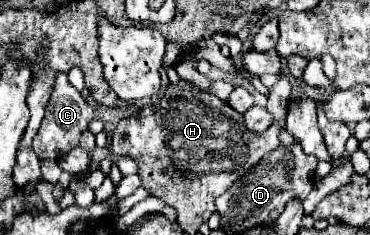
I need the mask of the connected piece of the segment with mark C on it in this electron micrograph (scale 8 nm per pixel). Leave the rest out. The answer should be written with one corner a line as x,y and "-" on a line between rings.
55,73
53,81
53,93
45,109
43,123
33,137
33,149
39,159
49,159
49,161
59,161
65,157
73,147
79,145
79,137
83,131
87,131
89,123
93,121
93,107
89,107
83,99
83,95
67,81
67,73

